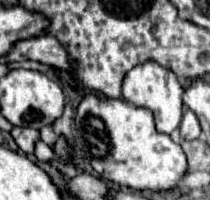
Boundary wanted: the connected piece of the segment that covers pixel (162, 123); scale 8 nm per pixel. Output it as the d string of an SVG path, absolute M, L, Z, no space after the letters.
M147 60L145 64L137 64L135 68L131 68L125 74L121 96L123 96L123 100L127 100L135 106L149 108L155 116L157 130L163 132L163 134L171 134L181 122L181 116L183 116L183 100L181 100L183 98L183 86L171 70L159 66L153 60Z

